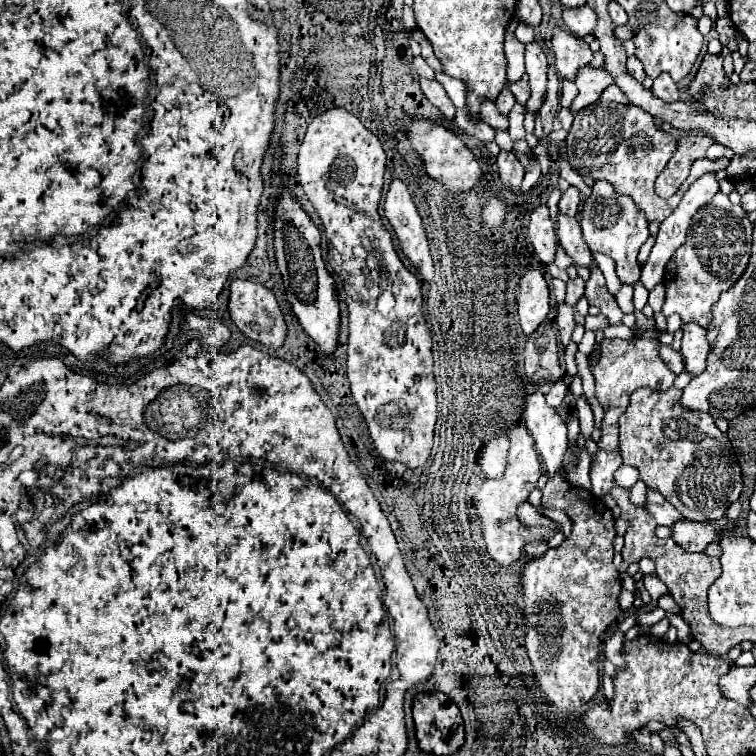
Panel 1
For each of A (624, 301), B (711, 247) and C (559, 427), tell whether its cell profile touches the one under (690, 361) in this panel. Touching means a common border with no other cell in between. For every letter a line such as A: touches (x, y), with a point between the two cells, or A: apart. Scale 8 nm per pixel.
A: apart
B: touches (697, 323)
C: apart

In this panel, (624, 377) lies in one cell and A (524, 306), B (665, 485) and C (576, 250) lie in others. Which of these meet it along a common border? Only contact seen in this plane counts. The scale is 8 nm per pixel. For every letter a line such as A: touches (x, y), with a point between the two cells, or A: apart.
A: apart
B: touches (627, 406)
C: apart

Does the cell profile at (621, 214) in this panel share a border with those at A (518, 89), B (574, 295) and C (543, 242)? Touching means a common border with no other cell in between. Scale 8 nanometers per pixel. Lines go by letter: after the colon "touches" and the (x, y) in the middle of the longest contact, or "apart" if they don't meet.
A: apart
B: apart
C: apart

